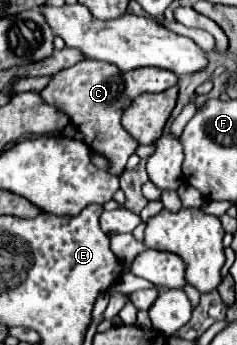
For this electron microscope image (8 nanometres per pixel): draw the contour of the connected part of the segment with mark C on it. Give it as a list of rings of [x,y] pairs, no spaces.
[[[79,61],[77,65],[59,71],[51,83],[41,91],[41,99],[51,107],[57,107],[71,125],[83,135],[83,143],[95,153],[101,155],[109,163],[109,173],[119,177],[125,171],[125,163],[129,155],[135,153],[137,143],[133,137],[121,127],[121,115],[131,105],[135,97],[141,93],[161,93],[169,87],[177,85],[177,75],[159,67],[139,67],[131,71],[121,71],[113,63],[105,61]]]

